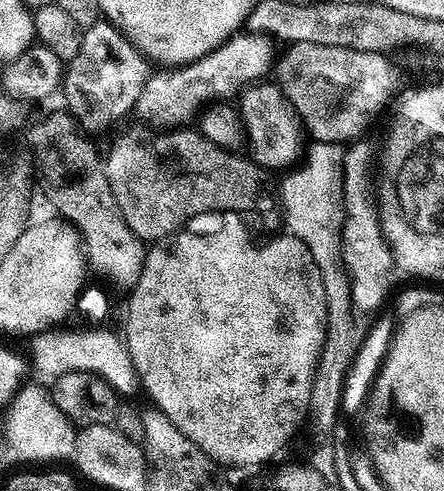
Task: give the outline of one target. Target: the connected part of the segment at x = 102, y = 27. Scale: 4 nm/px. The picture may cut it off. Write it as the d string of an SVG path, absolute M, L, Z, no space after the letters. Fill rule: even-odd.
M99 18L83 31L82 45L80 50L76 50L76 58L65 65L60 92L66 95L65 107L83 133L106 132L117 120L133 113L140 90L144 90L146 79L151 74L142 53L129 44L122 31L109 20Z

